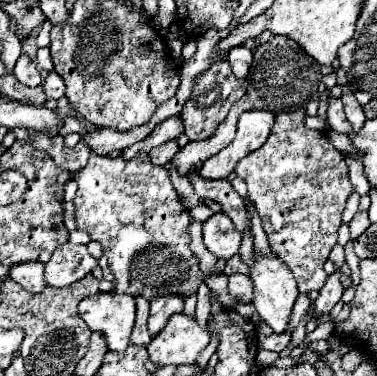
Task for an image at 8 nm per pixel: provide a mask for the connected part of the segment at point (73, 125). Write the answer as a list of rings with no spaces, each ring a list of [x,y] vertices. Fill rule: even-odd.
[[[67,116],[59,134],[64,137],[73,132],[77,132],[81,137],[88,133],[81,119],[75,116]]]

